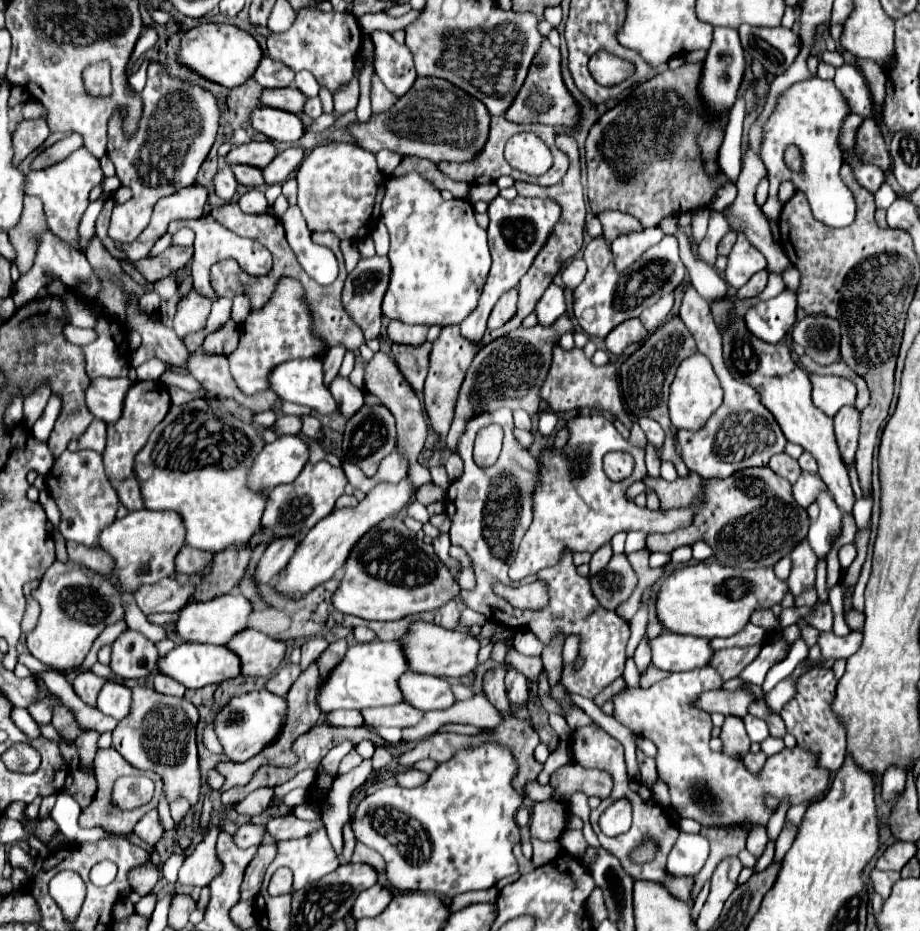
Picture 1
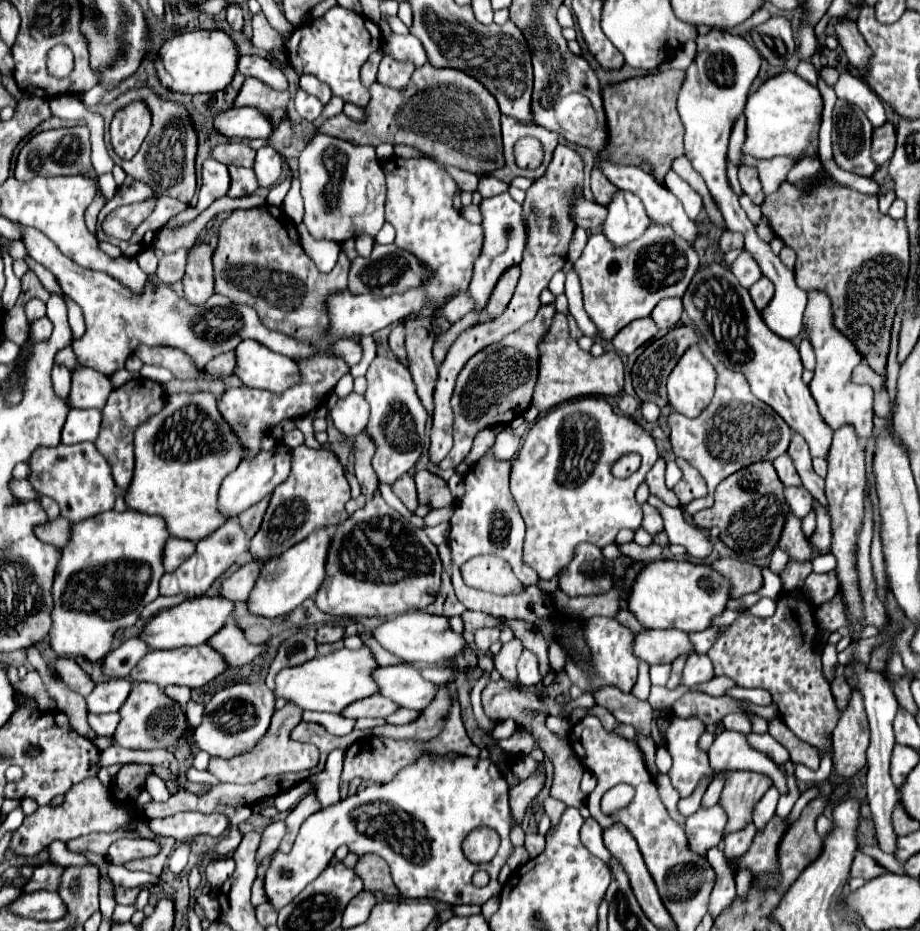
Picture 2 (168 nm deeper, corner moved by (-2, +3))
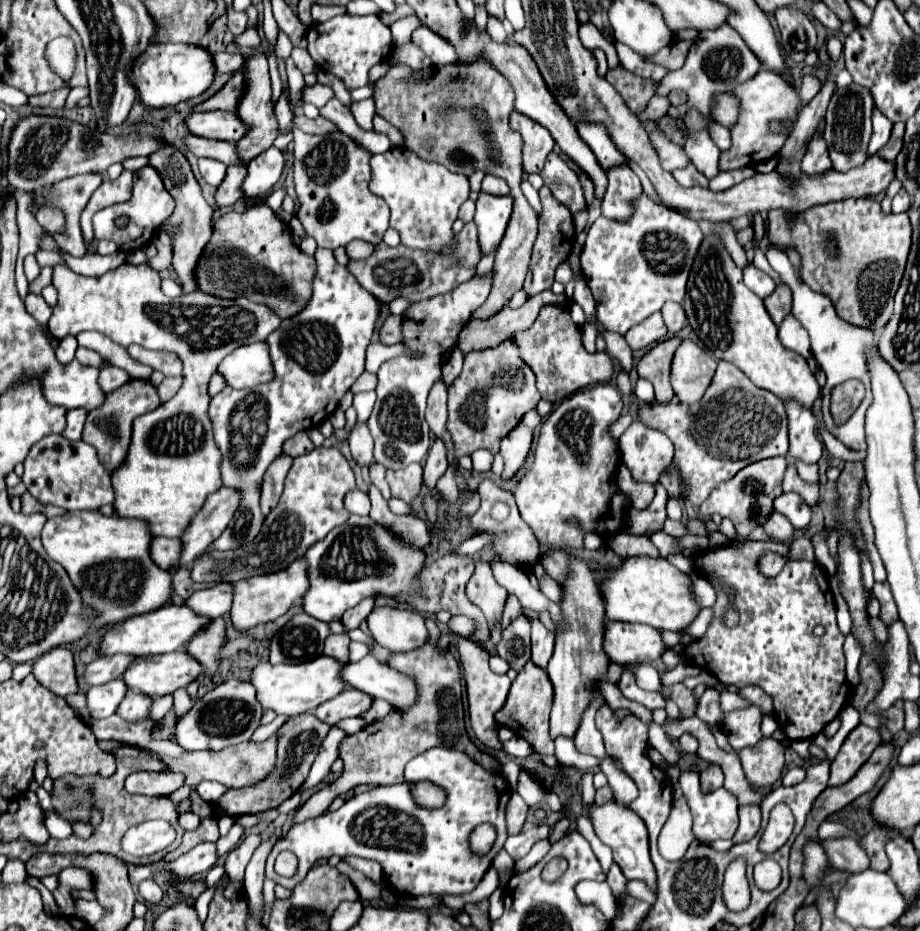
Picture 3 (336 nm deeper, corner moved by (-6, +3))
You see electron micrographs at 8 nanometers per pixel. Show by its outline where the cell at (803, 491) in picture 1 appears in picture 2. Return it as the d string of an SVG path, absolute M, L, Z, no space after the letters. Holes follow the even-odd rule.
M788 487L786 491L786 501L790 505L790 511L796 515L796 517L806 517L810 511L812 511L812 503L814 503L814 497L810 495L810 491L804 491L804 487Z

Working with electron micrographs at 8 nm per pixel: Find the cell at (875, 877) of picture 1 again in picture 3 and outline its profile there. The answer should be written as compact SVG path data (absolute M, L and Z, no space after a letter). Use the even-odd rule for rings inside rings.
M850 837L822 839L822 847L824 847L832 867L836 867L836 869L844 869L848 873L860 873L860 871L870 867L868 865L868 855Z

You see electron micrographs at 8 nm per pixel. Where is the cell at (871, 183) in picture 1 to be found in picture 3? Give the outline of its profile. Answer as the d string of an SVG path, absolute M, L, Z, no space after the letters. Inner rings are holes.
M852 83L846 89L836 89L826 113L826 129L824 129L824 139L828 143L832 167L836 171L850 171L868 159L866 149L868 139L872 135L872 111L874 111L872 93L868 93L864 87Z

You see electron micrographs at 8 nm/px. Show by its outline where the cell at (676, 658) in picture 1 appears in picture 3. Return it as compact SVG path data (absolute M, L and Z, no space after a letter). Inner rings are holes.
M606 621L604 653L618 665L654 663L660 659L664 641L660 631L638 623Z

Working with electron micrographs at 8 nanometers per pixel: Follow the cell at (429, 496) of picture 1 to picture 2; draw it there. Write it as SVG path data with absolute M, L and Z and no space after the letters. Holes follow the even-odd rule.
M402 475L394 485L392 485L392 491L400 497L400 501L410 509L414 511L418 507L418 497L416 497L416 487L414 487L414 479L412 475Z

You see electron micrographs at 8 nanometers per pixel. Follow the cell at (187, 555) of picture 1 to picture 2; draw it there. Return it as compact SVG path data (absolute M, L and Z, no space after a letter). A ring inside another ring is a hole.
M170 537L166 547L164 547L164 569L168 573L178 569L180 563L184 563L184 559L188 559L192 555L192 551L196 551L196 543Z

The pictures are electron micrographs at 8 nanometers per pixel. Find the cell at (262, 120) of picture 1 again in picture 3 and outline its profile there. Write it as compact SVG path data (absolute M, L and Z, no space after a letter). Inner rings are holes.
M206 111L206 113L192 113L184 119L188 131L198 137L206 139L222 139L222 141L238 141L246 135L248 125L240 121L236 113L226 111Z

